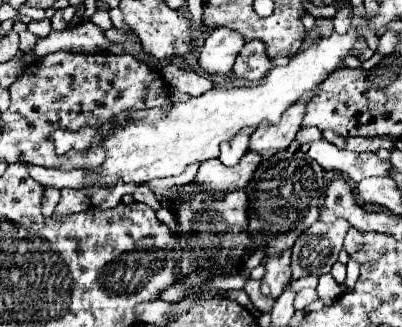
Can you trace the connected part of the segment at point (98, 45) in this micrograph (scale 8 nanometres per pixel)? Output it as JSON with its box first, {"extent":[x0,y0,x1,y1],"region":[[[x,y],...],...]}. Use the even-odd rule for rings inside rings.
{"extent":[16,22,110,66],"region":[[[84,22],[76,28],[64,28],[64,30],[52,30],[48,36],[38,38],[34,48],[26,52],[18,52],[16,56],[22,60],[24,66],[40,60],[42,56],[54,52],[54,50],[78,50],[78,52],[106,52],[110,42],[106,40],[102,28],[98,28],[92,22]]]}

